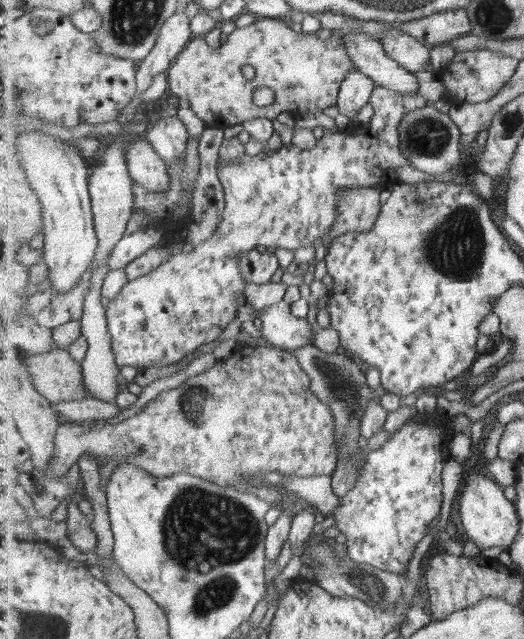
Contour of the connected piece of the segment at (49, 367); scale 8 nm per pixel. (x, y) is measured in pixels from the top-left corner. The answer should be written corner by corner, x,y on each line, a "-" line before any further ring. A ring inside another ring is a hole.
68,349
22,354
36,390
51,403
80,400
87,396
85,384
82,384
83,365

